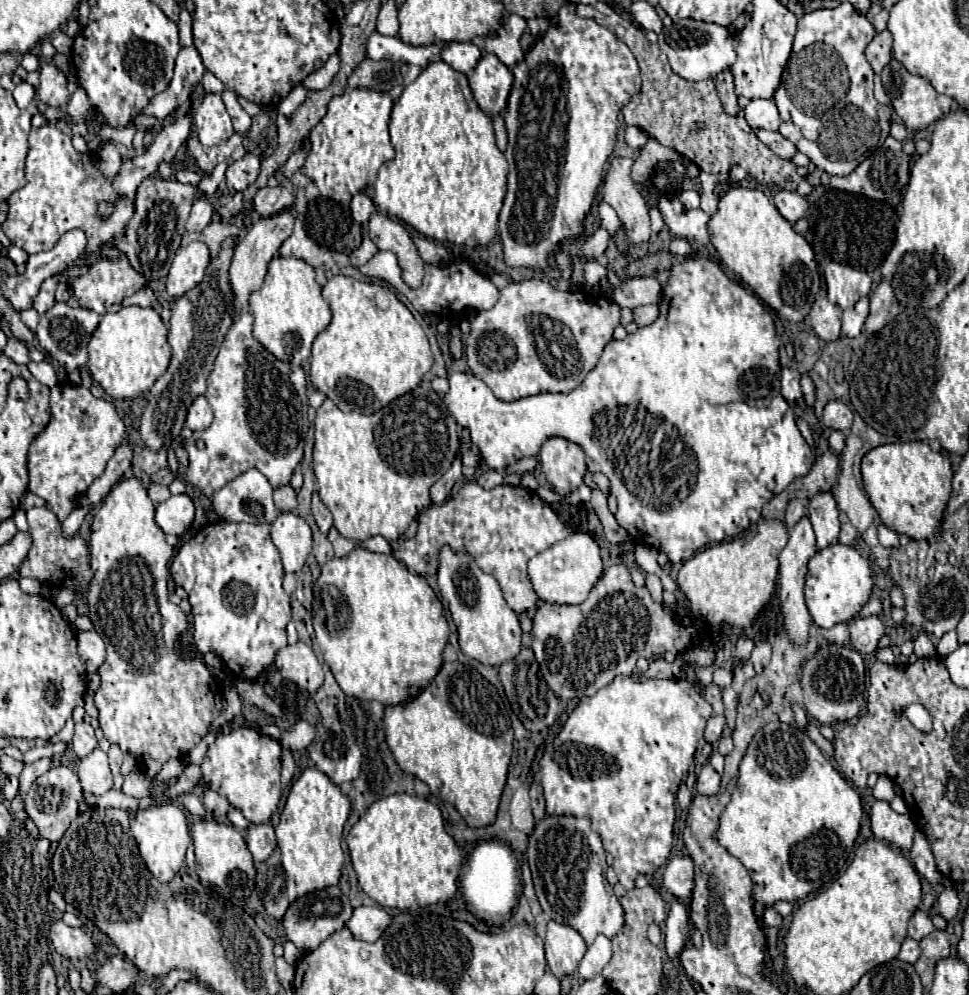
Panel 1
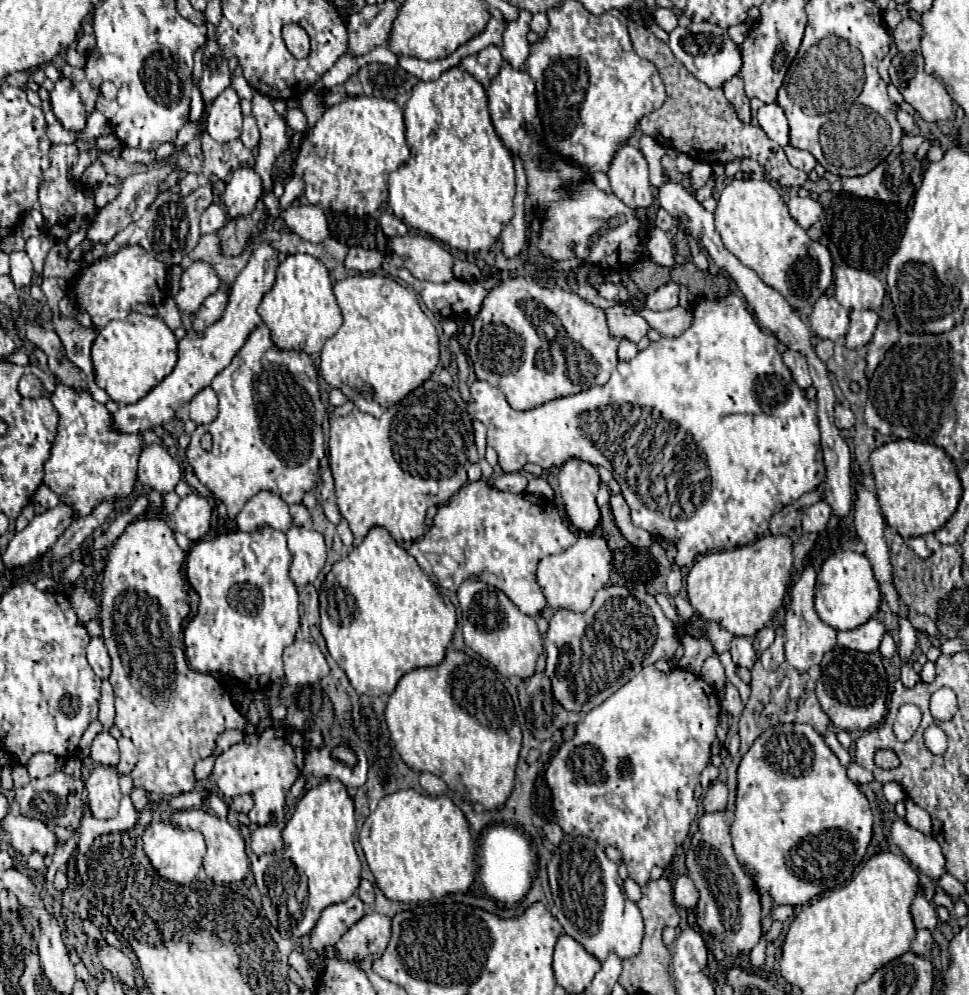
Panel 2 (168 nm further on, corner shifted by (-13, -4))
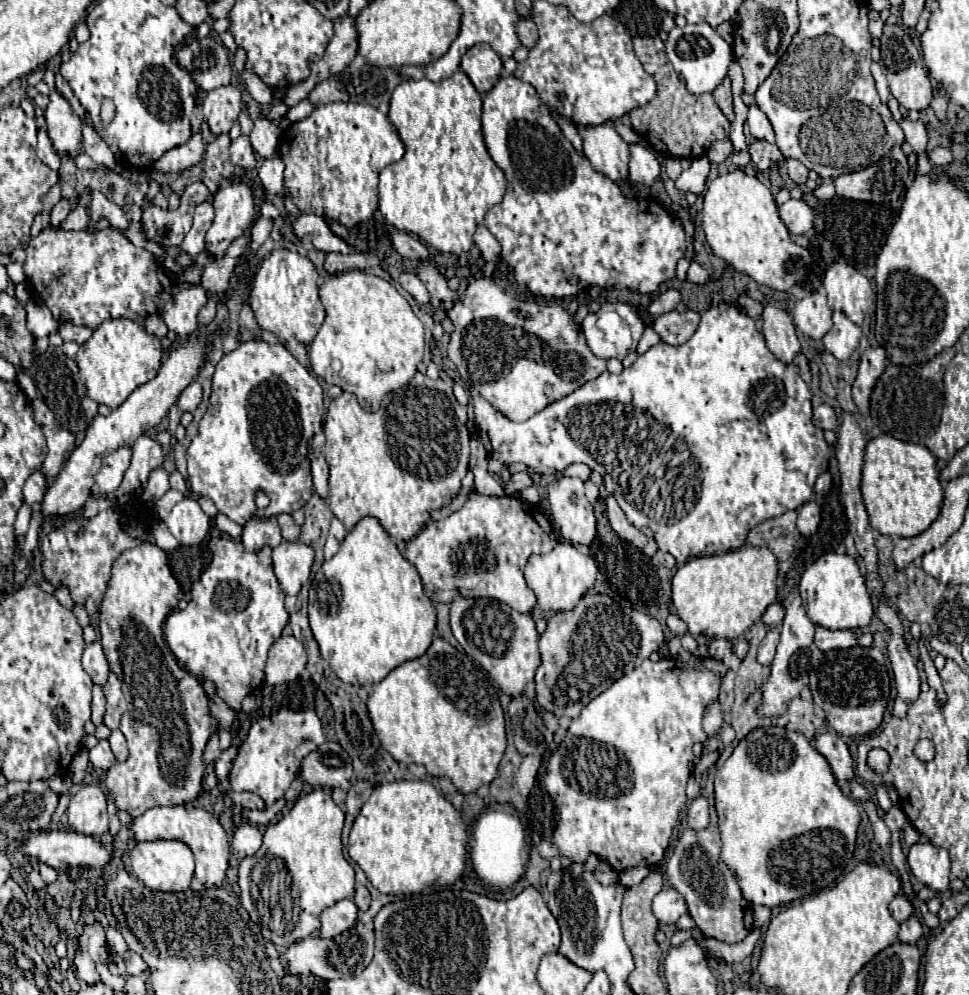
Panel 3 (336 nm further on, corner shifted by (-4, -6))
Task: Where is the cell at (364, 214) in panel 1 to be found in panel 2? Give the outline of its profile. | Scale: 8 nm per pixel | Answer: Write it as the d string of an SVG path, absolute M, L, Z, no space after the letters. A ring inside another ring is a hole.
M380 212L380 218L378 218L378 226L382 228L382 232L390 238L390 236L402 236L402 234L408 234L408 228L392 214L392 212Z

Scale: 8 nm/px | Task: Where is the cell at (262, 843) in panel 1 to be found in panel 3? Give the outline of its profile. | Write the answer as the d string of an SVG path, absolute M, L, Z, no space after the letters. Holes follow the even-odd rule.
M243 822L241 826L235 828L235 834L231 838L233 856L237 860L253 856L259 850L259 846L261 846L261 838L263 838L263 834L259 832L257 826L253 826L249 822Z

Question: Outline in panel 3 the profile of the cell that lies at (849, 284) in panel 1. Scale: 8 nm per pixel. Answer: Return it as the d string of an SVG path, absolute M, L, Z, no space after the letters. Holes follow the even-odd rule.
M835 262L827 270L823 284L827 290L829 306L845 312L851 322L861 326L873 302L873 286L869 278L851 264Z

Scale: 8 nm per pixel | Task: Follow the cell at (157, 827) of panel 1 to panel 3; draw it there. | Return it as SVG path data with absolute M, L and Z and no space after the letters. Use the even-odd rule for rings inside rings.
M157 840L157 842L139 842L129 852L133 874L151 890L161 892L183 892L189 888L193 878L193 854L183 842L175 840Z

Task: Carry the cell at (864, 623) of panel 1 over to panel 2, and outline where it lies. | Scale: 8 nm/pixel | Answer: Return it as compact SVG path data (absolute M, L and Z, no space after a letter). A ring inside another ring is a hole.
M870 618L868 622L854 630L838 632L838 644L858 652L876 652L880 648L884 634L886 634L884 624L878 618Z

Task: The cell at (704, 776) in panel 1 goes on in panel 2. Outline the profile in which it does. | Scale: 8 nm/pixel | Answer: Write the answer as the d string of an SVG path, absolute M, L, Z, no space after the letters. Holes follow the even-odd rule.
M716 782L710 786L710 790L704 796L704 810L706 812L716 812L724 810L728 804L728 788L724 782Z

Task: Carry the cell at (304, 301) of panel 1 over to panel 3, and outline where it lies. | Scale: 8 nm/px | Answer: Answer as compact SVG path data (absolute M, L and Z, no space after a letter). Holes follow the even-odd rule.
M285 248L273 250L269 256L263 258L259 270L255 272L249 306L261 330L273 332L283 342L289 338L297 338L299 342L309 344L319 332L319 326L325 318L325 310L317 294L317 270L311 260Z

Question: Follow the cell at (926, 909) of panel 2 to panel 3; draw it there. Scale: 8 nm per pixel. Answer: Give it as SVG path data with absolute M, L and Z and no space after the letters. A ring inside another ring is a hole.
M897 894L897 896L891 900L889 910L891 910L891 916L893 916L897 922L907 920L907 918L915 912L915 910L913 910L913 906L909 904L909 900L907 900L903 894Z

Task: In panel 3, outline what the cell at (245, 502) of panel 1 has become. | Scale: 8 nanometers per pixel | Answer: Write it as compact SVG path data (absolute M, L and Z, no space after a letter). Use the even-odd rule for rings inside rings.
M253 518L245 524L243 536L241 536L243 546L249 552L257 552L263 546L279 546L281 542L281 534L279 534L279 526L277 526L277 518Z

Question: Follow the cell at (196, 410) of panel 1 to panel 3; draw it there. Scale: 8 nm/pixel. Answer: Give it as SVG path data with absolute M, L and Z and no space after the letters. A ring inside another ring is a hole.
M193 380L177 398L177 406L183 412L195 412L197 406L201 402L201 384L197 380Z

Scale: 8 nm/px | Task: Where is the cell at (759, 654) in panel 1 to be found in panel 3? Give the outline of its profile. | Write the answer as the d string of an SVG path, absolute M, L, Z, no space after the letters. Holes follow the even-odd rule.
M771 628L767 632L767 636L761 640L759 644L759 654L757 654L757 662L763 664L763 666L769 666L773 656L775 656L775 646L779 642L779 630L777 628Z

